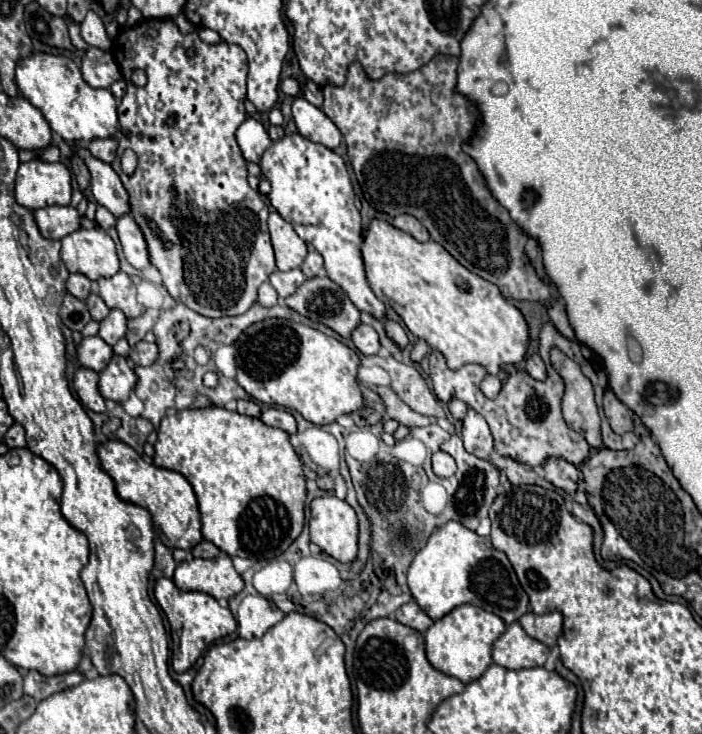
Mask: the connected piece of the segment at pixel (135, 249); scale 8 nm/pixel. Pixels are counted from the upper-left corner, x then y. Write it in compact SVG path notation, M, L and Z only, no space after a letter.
M119 216L115 228L117 228L121 248L123 248L123 254L125 254L127 262L137 270L151 266L145 238L143 238L137 222L133 220L133 216Z

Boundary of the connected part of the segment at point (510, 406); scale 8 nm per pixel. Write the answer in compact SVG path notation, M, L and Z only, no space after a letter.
M545 324L541 330L541 342L539 342L539 354L543 362L547 364L547 380L539 382L533 380L525 370L519 370L507 378L507 384L501 388L499 396L495 400L485 398L481 402L481 392L473 388L465 388L467 392L461 392L463 400L475 408L489 424L493 440L495 440L495 452L501 456L511 456L513 460L521 464L529 464L531 468L541 466L547 458L561 458L571 462L573 466L583 464L589 458L589 444L585 438L577 432L573 432L563 416L561 416L561 396L563 396L563 384L561 378L553 372L549 362L549 342L565 340L551 324Z

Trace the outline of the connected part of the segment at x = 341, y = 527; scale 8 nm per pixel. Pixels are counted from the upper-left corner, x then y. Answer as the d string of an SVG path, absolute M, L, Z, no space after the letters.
M321 496L311 502L311 542L339 562L357 558L359 520L355 510L337 496Z

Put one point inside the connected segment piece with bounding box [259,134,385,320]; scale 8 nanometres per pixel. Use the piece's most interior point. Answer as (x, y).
(310, 187)

